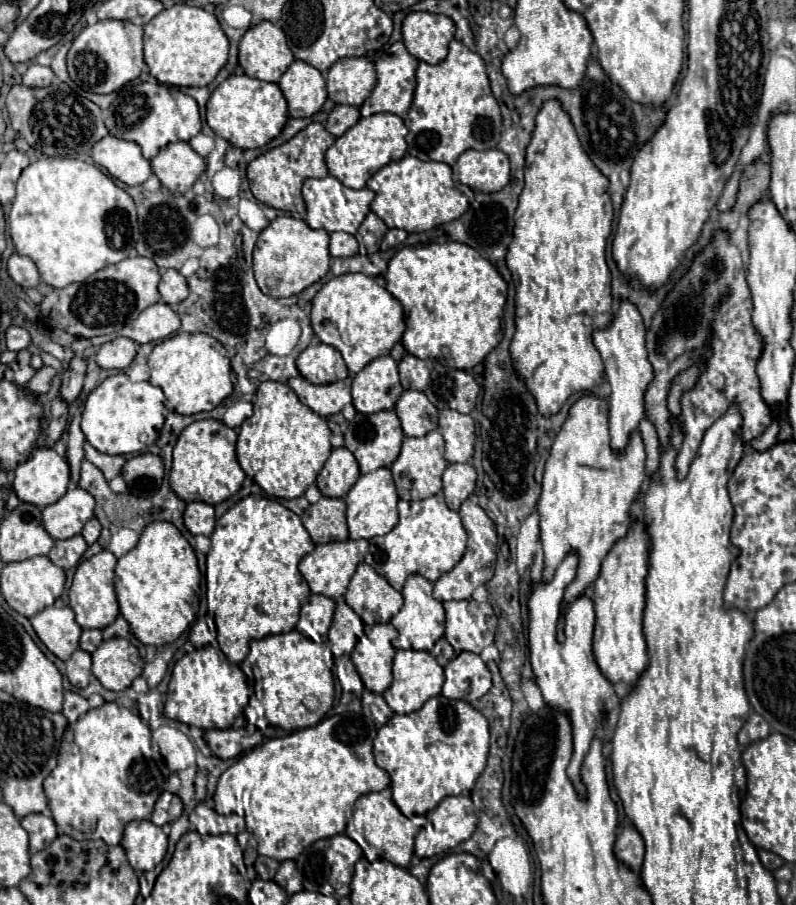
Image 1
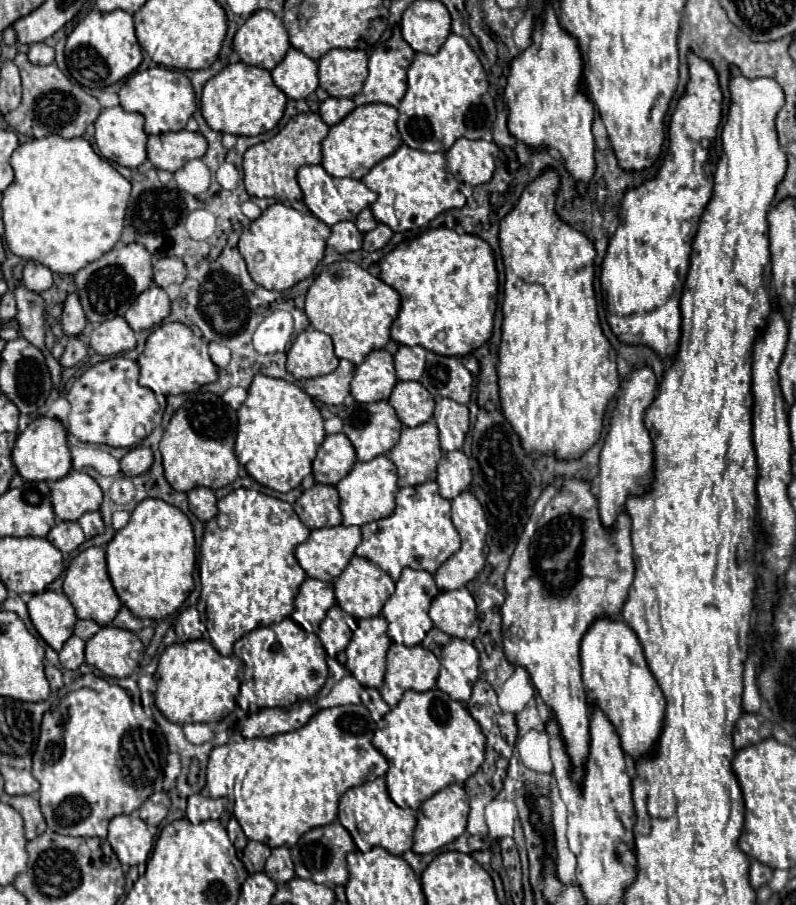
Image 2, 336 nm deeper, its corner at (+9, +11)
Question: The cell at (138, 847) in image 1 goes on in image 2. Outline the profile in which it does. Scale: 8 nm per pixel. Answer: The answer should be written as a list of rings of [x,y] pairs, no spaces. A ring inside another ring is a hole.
[[[136,812],[110,820],[108,842],[124,866],[144,864],[152,850],[152,840],[146,822]]]

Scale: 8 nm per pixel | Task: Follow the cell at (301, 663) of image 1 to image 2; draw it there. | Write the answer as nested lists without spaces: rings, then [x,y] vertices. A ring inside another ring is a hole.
[[[284,618],[282,622],[276,622],[272,626],[264,626],[248,632],[234,644],[233,653],[244,663],[243,681],[241,681],[236,702],[246,712],[252,706],[257,706],[259,709],[288,708],[298,700],[310,700],[320,692],[328,676],[327,654],[318,636],[315,633],[308,634],[302,626],[298,626],[290,618]]]

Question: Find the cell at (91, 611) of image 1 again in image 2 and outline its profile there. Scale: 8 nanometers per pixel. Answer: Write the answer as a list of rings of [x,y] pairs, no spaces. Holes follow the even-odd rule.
[[[92,546],[80,552],[66,568],[64,576],[64,594],[68,596],[70,604],[76,610],[76,616],[82,620],[94,620],[100,626],[106,626],[114,620],[118,614],[122,602],[114,592],[114,586],[110,582],[110,576],[106,572],[106,558],[104,558],[104,548]]]

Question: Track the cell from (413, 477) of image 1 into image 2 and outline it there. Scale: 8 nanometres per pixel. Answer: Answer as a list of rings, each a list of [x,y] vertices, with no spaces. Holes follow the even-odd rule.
[[[424,422],[416,428],[402,428],[400,440],[386,454],[396,464],[398,486],[416,486],[436,478],[436,466],[442,458],[436,424]]]

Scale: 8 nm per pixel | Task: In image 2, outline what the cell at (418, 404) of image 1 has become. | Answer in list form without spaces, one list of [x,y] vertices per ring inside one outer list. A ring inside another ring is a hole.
[[[396,382],[388,402],[400,422],[410,428],[428,422],[434,412],[434,398],[420,382]]]

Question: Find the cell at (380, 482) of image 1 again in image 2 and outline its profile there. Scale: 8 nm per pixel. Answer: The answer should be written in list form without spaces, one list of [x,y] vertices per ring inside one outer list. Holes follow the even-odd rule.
[[[376,456],[370,462],[356,462],[354,468],[346,478],[342,478],[338,484],[340,497],[339,509],[342,512],[342,524],[344,526],[362,526],[380,518],[386,518],[394,510],[394,494],[398,490],[396,486],[396,466],[386,456]]]

